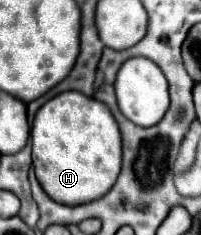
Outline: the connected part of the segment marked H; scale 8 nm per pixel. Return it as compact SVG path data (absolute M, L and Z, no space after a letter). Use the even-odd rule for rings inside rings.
M75 90L63 92L39 108L31 128L31 140L35 176L43 190L49 194L49 198L53 198L59 204L77 206L103 198L113 188L121 172L121 132L117 128L113 114L99 100L89 98L85 94L77 94Z

